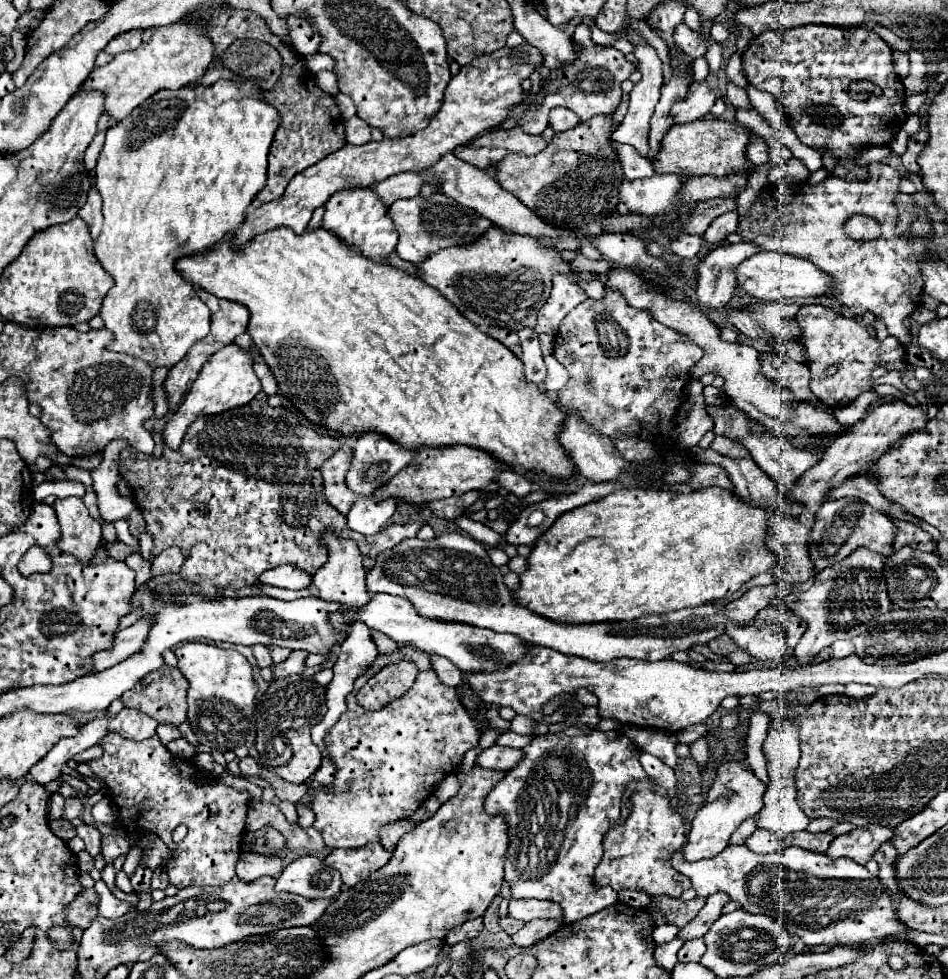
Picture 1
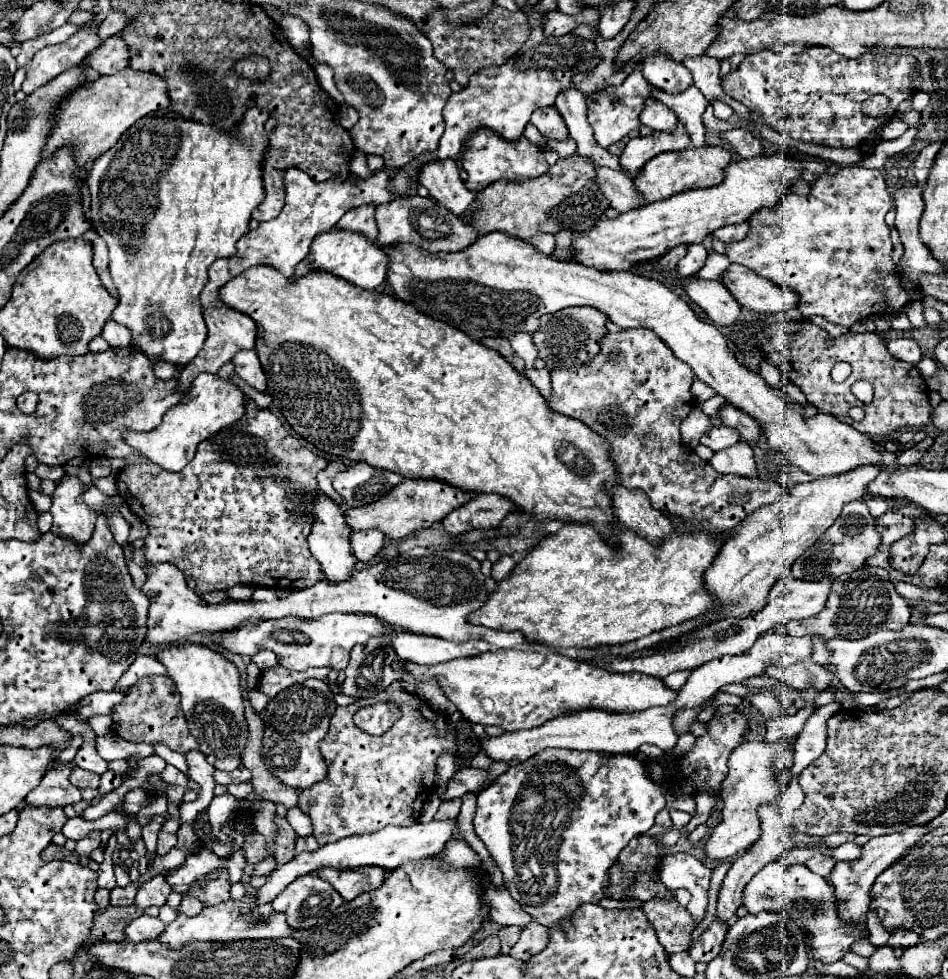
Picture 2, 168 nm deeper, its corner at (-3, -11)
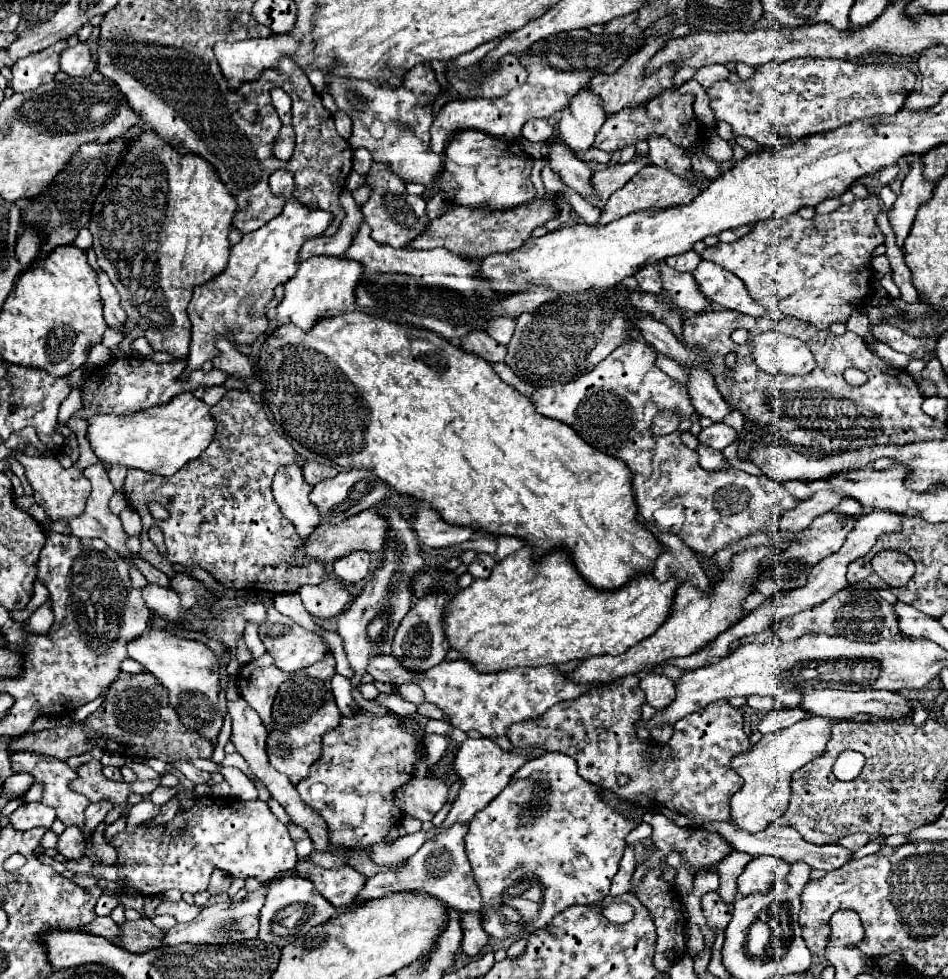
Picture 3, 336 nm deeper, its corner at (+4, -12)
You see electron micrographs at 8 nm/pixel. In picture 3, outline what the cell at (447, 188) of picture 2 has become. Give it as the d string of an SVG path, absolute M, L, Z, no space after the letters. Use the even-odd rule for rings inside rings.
M425 63L415 65L403 75L403 83L399 87L331 75L327 91L333 95L337 107L353 121L353 133L349 137L349 145L353 149L369 149L373 161L389 163L391 171L407 183L419 183L425 187L437 183L443 161L441 155L433 153L429 147L429 127L433 123L433 103L441 91L441 85L437 83L435 71L431 67ZM375 125L379 125L379 131Z

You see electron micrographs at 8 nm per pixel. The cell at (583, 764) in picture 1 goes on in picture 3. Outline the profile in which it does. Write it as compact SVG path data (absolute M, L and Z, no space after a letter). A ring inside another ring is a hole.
M545 753L525 763L505 791L501 791L489 807L477 811L469 823L465 851L485 899L481 925L491 937L523 937L539 927L547 927L555 915L571 905L597 905L607 897L611 879L619 869L625 837L641 823L645 809L629 799L619 799L621 809L631 809L631 813L625 815L601 793L601 787L579 777L575 759L565 753Z

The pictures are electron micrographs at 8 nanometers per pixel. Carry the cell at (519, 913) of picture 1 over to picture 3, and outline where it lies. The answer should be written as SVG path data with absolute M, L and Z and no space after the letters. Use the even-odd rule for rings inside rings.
M455 823L453 827L449 827L449 829L445 829L445 833L443 835L437 835L437 837L433 837L433 839L429 839L429 841L425 841L423 843L423 847L399 869L399 871L385 871L385 873L377 873L375 877L371 877L371 879L367 879L367 885L365 885L365 895L361 895L361 899L357 901L357 903L361 903L361 901L365 901L365 899L377 899L377 897L381 897L381 895L387 895L389 891L401 891L401 889L417 889L417 891L425 891L425 893L431 893L431 895L435 895L435 897L439 897L443 903L447 903L447 905L451 905L453 909L457 909L457 911L463 911L463 913L481 913L483 911L483 899L481 899L481 891L479 891L479 883L475 881L475 877L473 877L473 871L471 871L471 867L469 867L469 859L467 859L467 855L465 855L465 833L467 833L467 825L465 823Z

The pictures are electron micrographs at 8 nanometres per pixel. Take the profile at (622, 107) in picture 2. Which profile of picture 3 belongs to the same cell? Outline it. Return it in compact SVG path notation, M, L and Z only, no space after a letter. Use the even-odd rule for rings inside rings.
M665 89L657 97L649 99L647 103L629 105L629 107L621 109L619 113L607 115L603 127L597 131L593 147L611 153L615 149L627 147L629 143L637 143L641 139L649 139L651 133L661 133L661 135L669 137L675 145L679 145L683 149L689 149L689 147L701 143L701 137L703 137L703 129L697 123L691 105L693 105L693 95L689 95L689 93L681 95L675 89Z

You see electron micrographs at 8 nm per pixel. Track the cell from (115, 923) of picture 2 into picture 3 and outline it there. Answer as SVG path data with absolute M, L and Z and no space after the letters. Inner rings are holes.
M137 919L137 921L125 921L123 925L119 925L121 935L117 935L117 941L123 949L133 951L133 953L141 953L153 947L159 947L157 943L157 935L163 935L165 931L155 927L151 923L151 919Z

